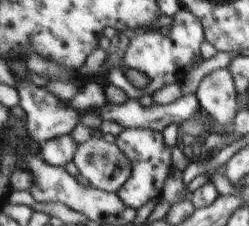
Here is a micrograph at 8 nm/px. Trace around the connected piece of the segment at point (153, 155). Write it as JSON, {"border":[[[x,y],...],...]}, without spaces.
{"border":[[[126,128],[116,139],[132,163],[132,175],[128,183],[117,193],[132,209],[140,209],[148,199],[158,197],[166,181],[166,167],[170,169],[170,149],[162,143],[162,133],[152,129]]]}

